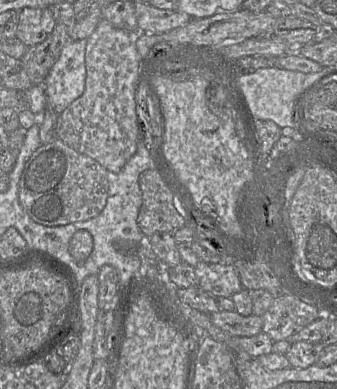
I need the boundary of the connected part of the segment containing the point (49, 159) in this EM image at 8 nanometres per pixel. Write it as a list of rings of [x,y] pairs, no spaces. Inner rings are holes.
[[[59,138],[41,145],[26,162],[19,180],[18,199],[27,215],[44,226],[61,226],[98,216],[108,198],[108,171],[97,161],[69,147]]]

